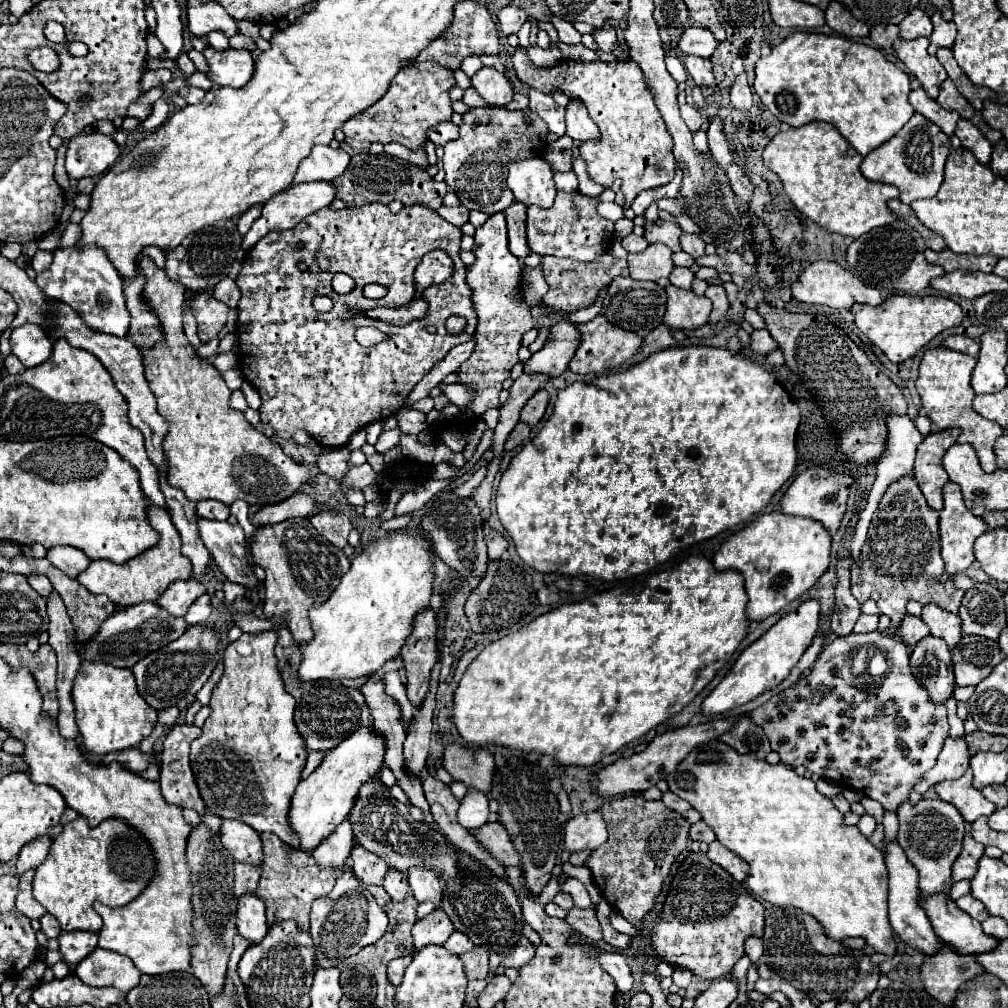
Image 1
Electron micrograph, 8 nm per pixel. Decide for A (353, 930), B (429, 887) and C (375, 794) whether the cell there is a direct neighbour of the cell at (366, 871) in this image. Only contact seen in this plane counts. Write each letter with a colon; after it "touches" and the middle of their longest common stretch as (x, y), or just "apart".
A: touches (356, 876)
B: apart
C: touches (373, 853)

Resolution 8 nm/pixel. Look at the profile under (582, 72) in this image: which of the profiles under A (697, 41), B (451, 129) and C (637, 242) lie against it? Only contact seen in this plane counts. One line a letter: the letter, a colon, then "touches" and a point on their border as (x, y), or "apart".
A: apart
B: apart
C: apart

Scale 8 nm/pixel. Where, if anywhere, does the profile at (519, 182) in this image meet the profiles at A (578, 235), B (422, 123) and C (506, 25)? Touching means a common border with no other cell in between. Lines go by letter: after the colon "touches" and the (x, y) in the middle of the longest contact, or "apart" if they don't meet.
A: touches (544, 207)
B: apart
C: apart

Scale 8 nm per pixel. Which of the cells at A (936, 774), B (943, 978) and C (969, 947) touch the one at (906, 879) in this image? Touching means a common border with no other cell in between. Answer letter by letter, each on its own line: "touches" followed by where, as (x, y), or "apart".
A: apart
B: touches (934, 953)
C: touches (929, 920)

